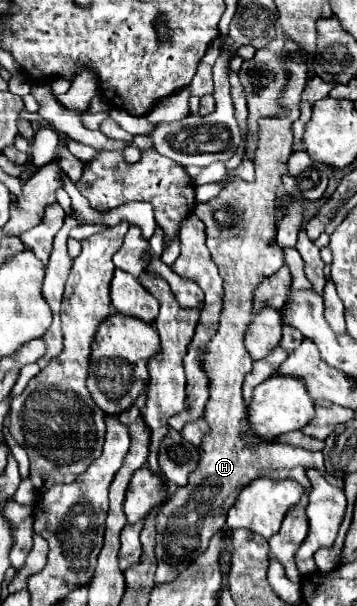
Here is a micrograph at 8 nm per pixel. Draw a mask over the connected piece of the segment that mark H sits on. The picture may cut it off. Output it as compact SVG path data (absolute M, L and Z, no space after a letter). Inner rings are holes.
M289 64L289 84L283 92L281 104L289 110L285 116L265 118L259 122L259 144L255 150L255 182L233 180L223 188L223 192L209 200L207 204L197 204L195 214L207 226L207 248L219 268L219 274L225 282L225 302L219 316L219 328L215 336L207 342L207 352L203 356L203 368L211 378L209 402L205 406L205 420L211 426L211 432L201 442L201 460L197 470L189 476L189 484L177 488L175 494L161 506L157 516L157 574L155 586L173 582L199 554L207 550L209 540L215 532L225 526L227 510L237 502L241 490L257 478L295 478L305 490L309 490L309 480L305 476L307 468L317 468L325 472L323 454L311 452L297 446L287 446L279 442L249 442L249 436L243 434L247 424L247 408L243 402L241 386L245 374L251 372L251 356L245 350L245 332L253 320L253 292L263 278L275 274L285 266L283 248L275 242L275 198L281 186L283 174L287 174L287 160L291 156L291 122L299 118L299 100L305 88L307 68L305 64ZM233 206L239 216L239 224L233 228L219 226L213 220L213 210Z

